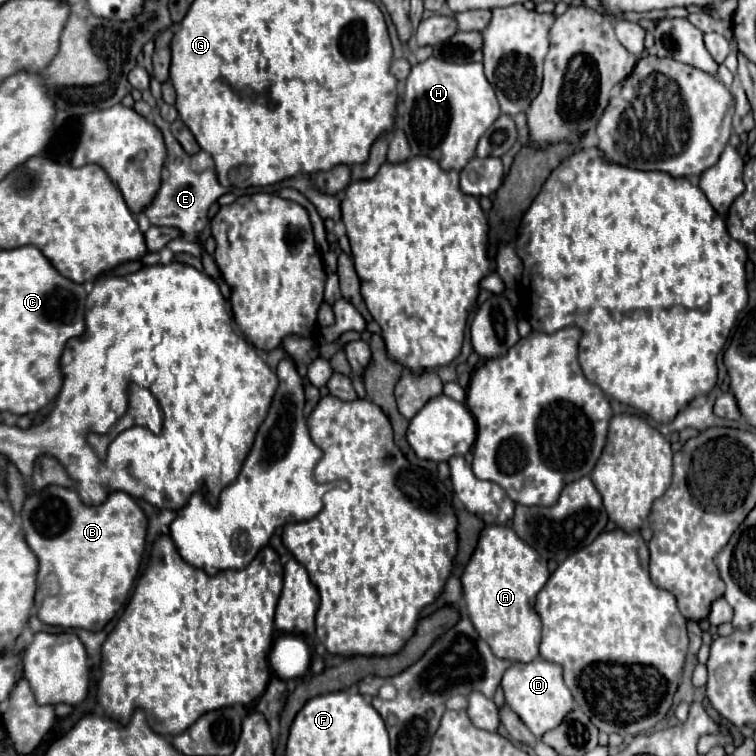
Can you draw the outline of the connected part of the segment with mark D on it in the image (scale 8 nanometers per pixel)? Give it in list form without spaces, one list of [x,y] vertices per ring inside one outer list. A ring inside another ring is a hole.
[[[535,659],[525,665],[511,665],[503,675],[501,687],[507,705],[519,715],[519,719],[529,727],[535,737],[541,737],[543,733],[555,729],[565,719],[565,715],[575,709],[575,699],[563,681],[563,669],[557,663],[545,659]]]

